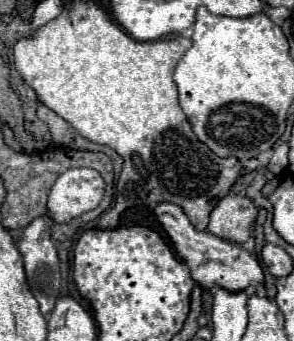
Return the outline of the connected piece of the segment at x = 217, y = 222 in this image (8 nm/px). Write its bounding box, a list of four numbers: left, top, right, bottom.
[208,193,258,243]

